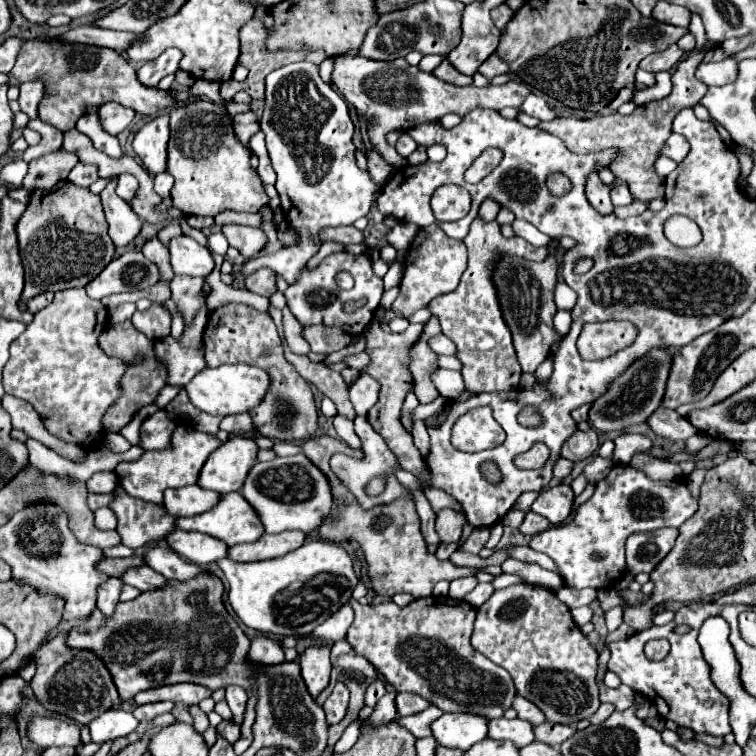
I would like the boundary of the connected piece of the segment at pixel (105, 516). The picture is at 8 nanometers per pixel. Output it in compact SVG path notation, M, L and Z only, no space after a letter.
M100 507L94 511L94 525L98 529L116 529L116 515L108 507Z

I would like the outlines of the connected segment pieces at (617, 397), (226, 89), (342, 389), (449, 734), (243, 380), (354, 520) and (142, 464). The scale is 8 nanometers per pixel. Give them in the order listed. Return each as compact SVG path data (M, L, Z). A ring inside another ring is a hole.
M652 349L644 359L636 359L632 367L620 375L620 379L614 379L612 387L596 399L590 407L590 425L594 429L628 429L632 425L640 425L648 421L648 415L656 411L662 405L662 397L666 391L666 381L668 381L668 371L672 365L672 349Z
M258 7L254 17L240 29L240 43L242 43L242 49L240 49L240 65L244 65L248 69L248 77L244 83L238 83L238 81L226 81L220 85L220 97L222 99L232 99L234 93L238 91L246 91L250 97L254 99L264 99L264 79L268 73L280 69L282 65L288 65L288 63L294 63L294 61L312 61L316 65L320 65L326 55L324 51L292 51L292 49L280 49L280 51L268 51L266 49L266 39L268 39L268 33L270 29L264 25L264 17L266 17L266 7Z
M284 341L284 351L286 351L286 359L296 367L296 371L308 381L312 383L318 391L322 391L328 399L334 401L336 409L340 415L346 415L348 419L354 419L354 407L348 399L348 387L344 385L340 373L328 371L328 367L324 363L314 363L310 361L306 355L296 355L288 349L286 341Z
M444 713L440 719L432 723L432 735L444 747L456 747L466 751L474 743L486 739L488 719L480 715Z
M220 365L216 369L206 367L204 371L196 373L194 379L186 385L186 391L188 391L190 401L204 413L226 417L226 415L238 415L238 413L252 411L252 407L262 403L264 395L268 393L268 387L270 387L270 377L260 367Z
M318 435L318 437L306 439L302 443L302 451L312 463L316 463L316 467L328 473L328 479L332 481L332 493L336 497L336 511L320 527L320 537L330 539L334 543L356 539L368 563L368 575L372 581L372 589L378 595L394 597L396 593L410 593L414 599L422 599L422 597L430 597L434 585L442 579L452 581L458 577L476 575L478 569L474 567L456 567L452 561L438 561L434 555L428 553L426 541L420 533L420 517L410 499L396 499L396 503L388 503L388 505L380 505L372 509L362 509L356 503L356 497L348 493L344 483L336 481L336 475L330 469L330 457L334 453L346 453L350 457L360 459L362 451L352 449L342 439L334 439L330 435Z
M182 420L178 423L174 437L172 437L172 449L164 451L146 451L136 461L122 461L114 469L120 485L128 491L128 495L150 501L150 503L162 503L166 489L178 489L184 485L194 485L198 481L198 473L202 465L206 463L208 455L220 445L220 441L214 435L202 433L194 427L190 427L188 421Z

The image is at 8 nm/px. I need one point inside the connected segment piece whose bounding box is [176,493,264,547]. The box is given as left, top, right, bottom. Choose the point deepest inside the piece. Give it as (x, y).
(233, 520)

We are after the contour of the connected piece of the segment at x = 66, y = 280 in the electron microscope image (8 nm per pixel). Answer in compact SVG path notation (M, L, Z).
M64 183L52 193L34 191L30 195L28 209L16 225L16 231L26 281L24 295L18 303L20 311L26 311L26 301L40 293L56 293L62 289L88 285L100 273L100 269L104 269L114 259L116 251L112 239L108 237L108 225L104 219L100 195L76 187L74 183Z

